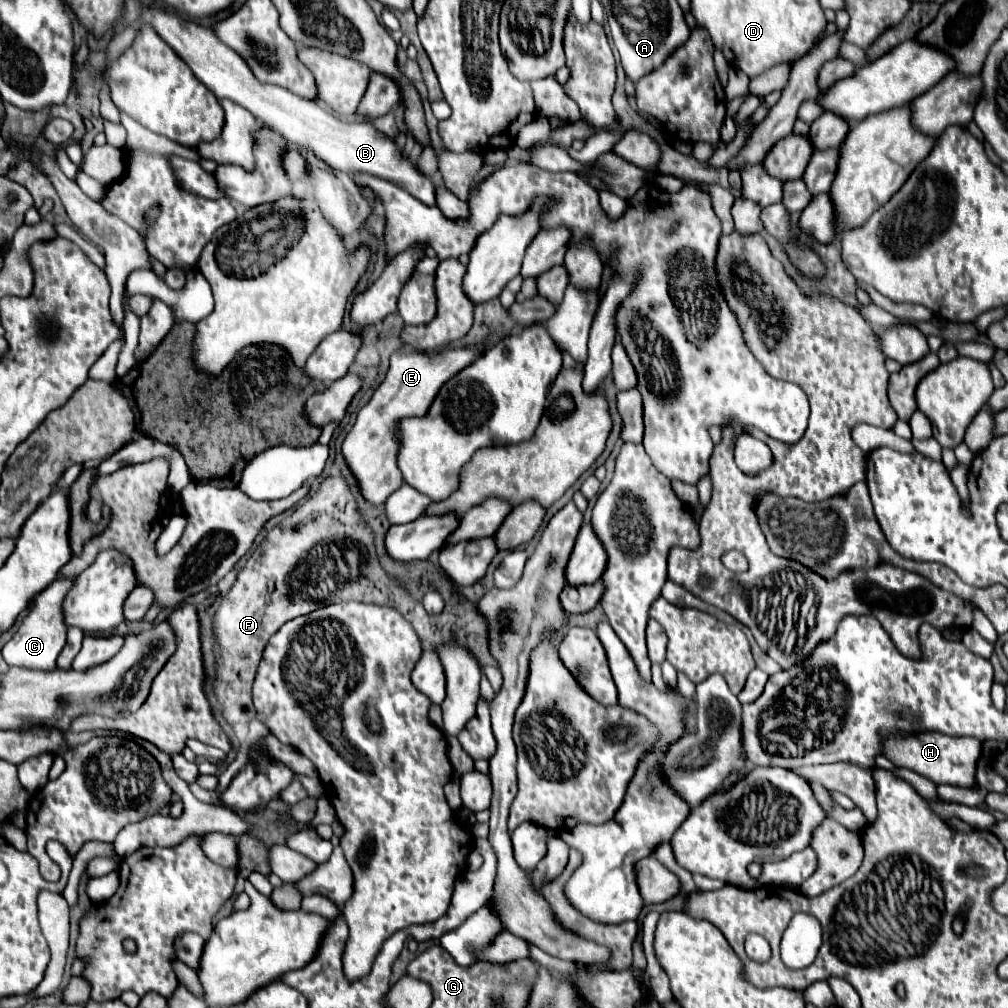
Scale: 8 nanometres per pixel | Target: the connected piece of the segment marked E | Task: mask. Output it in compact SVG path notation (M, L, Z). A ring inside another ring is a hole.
M469 346L459 348L451 352L413 352L413 350L401 350L391 356L391 366L385 374L385 380L377 386L371 400L359 410L357 420L349 434L345 436L341 444L343 458L353 472L361 496L373 504L379 506L385 502L393 490L397 490L403 484L401 472L395 464L397 456L397 434L395 424L403 416L421 416L429 408L429 402L437 396L437 390L445 384L445 380L453 378L459 370L469 366L473 362L483 346Z

